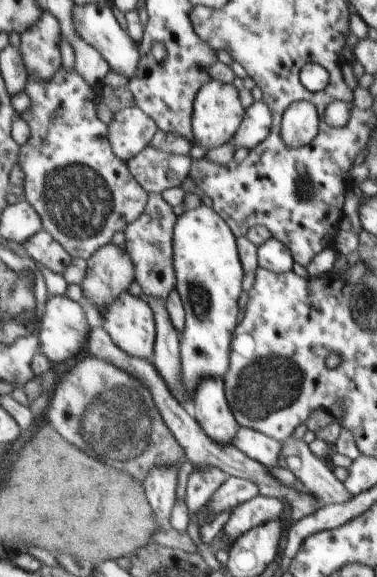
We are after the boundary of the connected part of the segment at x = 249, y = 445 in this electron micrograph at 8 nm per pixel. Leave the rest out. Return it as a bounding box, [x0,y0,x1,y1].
[231,426,282,467]

